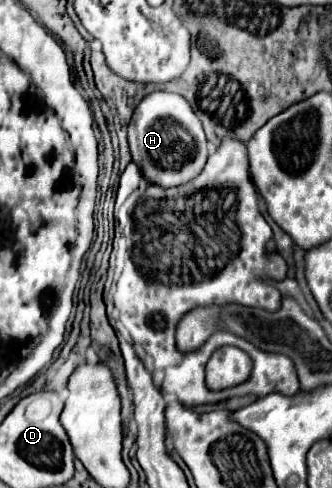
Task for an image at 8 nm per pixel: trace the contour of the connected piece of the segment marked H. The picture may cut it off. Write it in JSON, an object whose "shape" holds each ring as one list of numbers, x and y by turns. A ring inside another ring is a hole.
{"shape":[[153,92,141,100,129,124,129,146,133,162,145,178,163,188,189,182,207,162,207,140,201,120,183,96,171,92]]}

